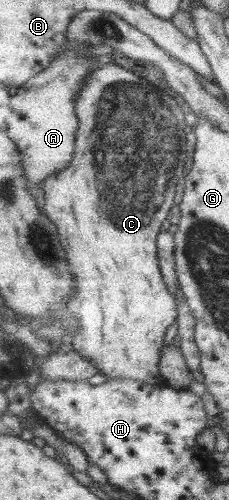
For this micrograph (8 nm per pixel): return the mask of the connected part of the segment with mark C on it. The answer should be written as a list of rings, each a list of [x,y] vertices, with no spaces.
[[[107,63],[97,66],[84,79],[77,108],[81,124],[76,156],[68,168],[56,172],[43,186],[45,211],[59,226],[71,268],[77,276],[79,292],[69,302],[69,310],[81,323],[73,341],[74,350],[91,361],[107,380],[162,383],[159,355],[165,344],[165,332],[176,322],[178,314],[175,298],[160,271],[156,238],[185,177],[184,105],[175,95],[165,92],[161,86],[156,87],[139,73]]]

